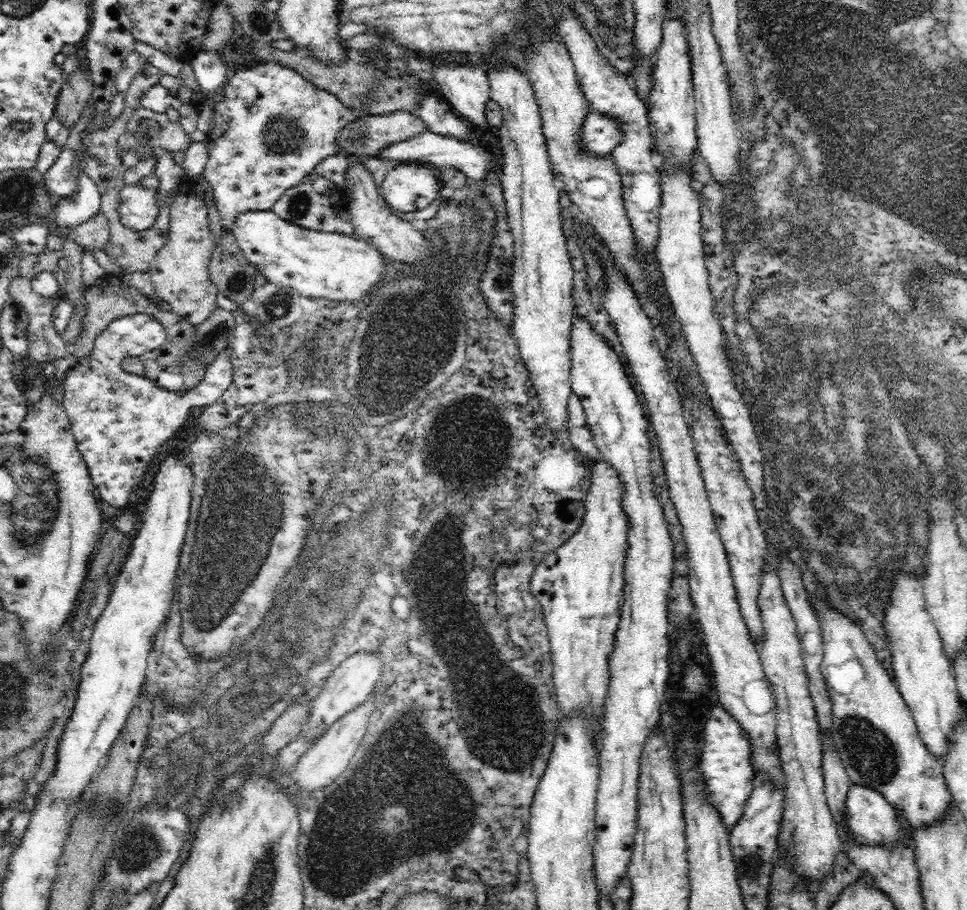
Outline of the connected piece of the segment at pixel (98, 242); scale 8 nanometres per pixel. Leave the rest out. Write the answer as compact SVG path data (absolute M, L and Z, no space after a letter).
M100 211L90 220L87 220L79 227L71 227L72 232L67 236L74 240L81 247L90 250L105 250L110 240L110 228L106 215Z

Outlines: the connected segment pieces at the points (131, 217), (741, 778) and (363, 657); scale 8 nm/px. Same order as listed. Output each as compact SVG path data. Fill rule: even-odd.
M145 181L125 184L120 194L120 221L134 232L146 232L159 216L155 190L146 187Z
M720 703L710 710L705 726L701 734L704 746L700 746L702 750L700 750L698 765L700 765L704 785L706 785L706 799L708 803L712 803L712 807L718 809L724 825L730 830L740 820L744 805L750 798L754 786L757 785L757 776L750 762L752 744L749 734Z
M360 651L345 658L341 665L331 672L332 676L326 675L322 690L316 694L316 698L310 704L310 719L305 725L302 734L312 734L315 739L320 738L336 720L352 712L360 706L375 690L382 674L382 659L377 652Z

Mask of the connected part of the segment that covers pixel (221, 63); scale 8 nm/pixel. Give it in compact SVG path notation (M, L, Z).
M214 50L198 52L189 60L199 85L208 94L217 93L226 84L226 61L224 53Z

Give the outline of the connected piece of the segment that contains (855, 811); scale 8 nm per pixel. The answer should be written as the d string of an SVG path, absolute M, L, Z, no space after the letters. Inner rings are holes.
M854 783L849 787L845 802L845 813L843 815L846 833L851 836L853 845L874 846L876 844L908 844L908 839L913 841L914 828L905 830L901 826L894 806L887 801L887 798L874 789L867 786L860 786Z

